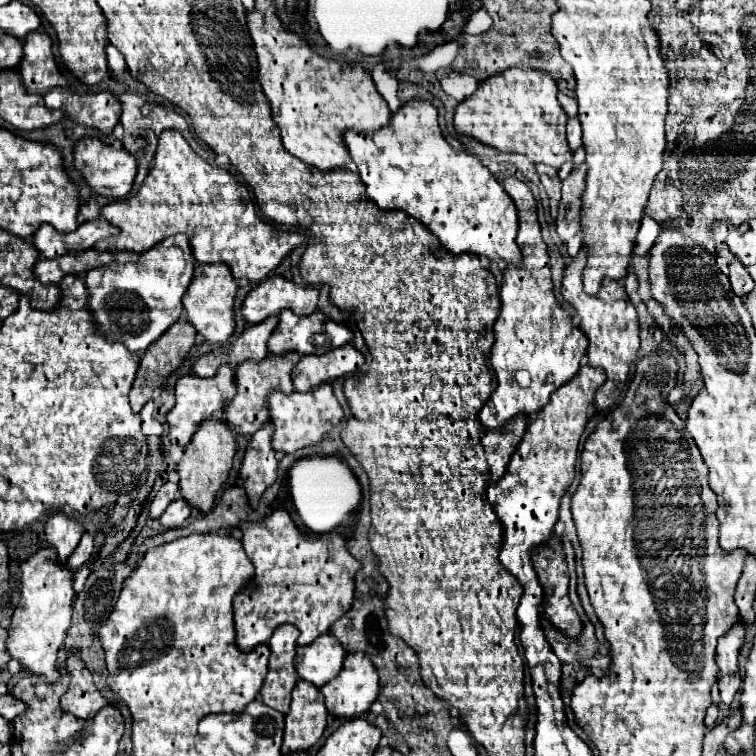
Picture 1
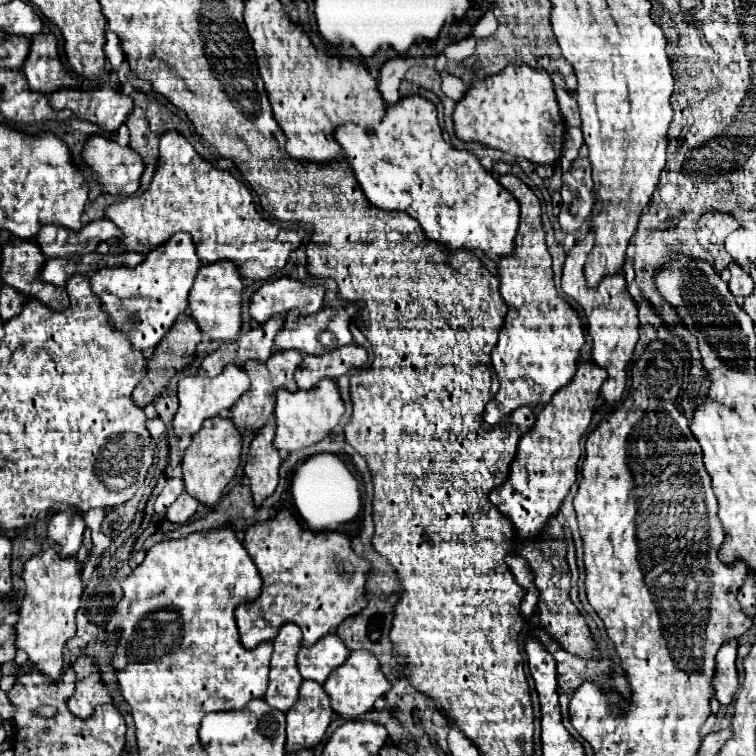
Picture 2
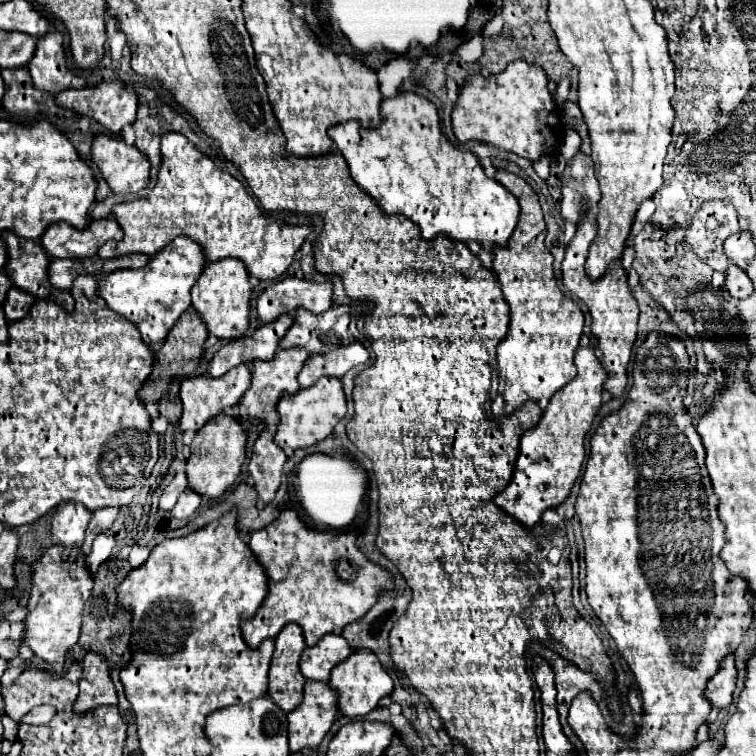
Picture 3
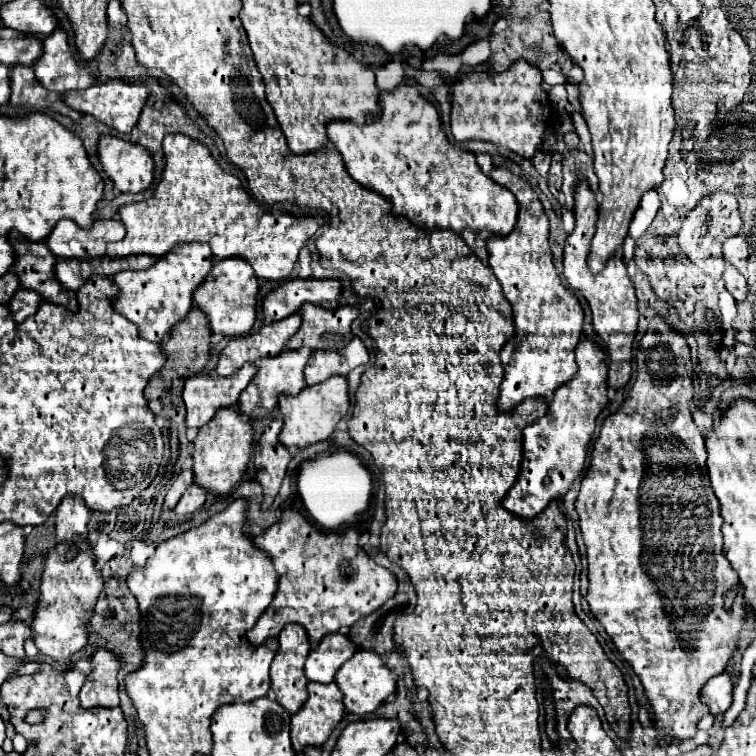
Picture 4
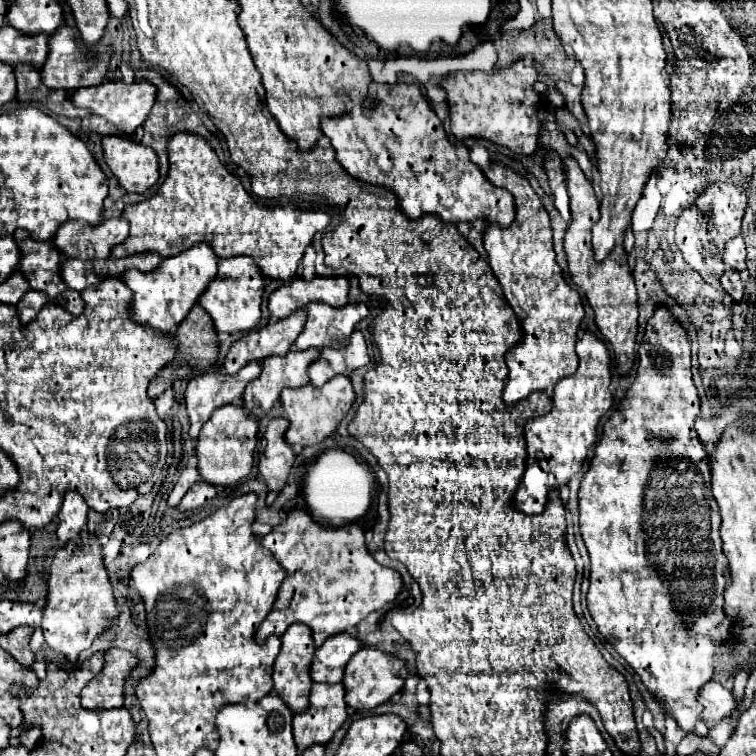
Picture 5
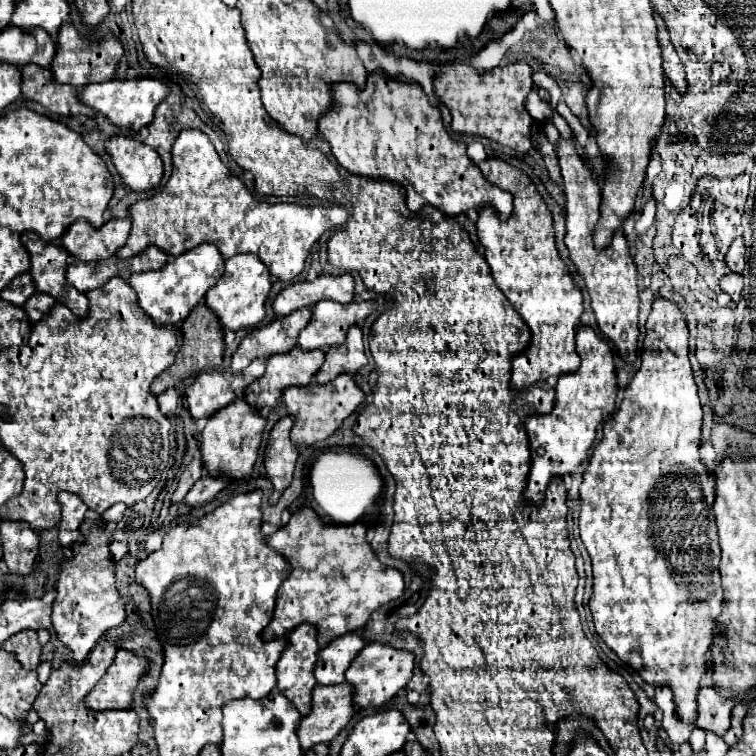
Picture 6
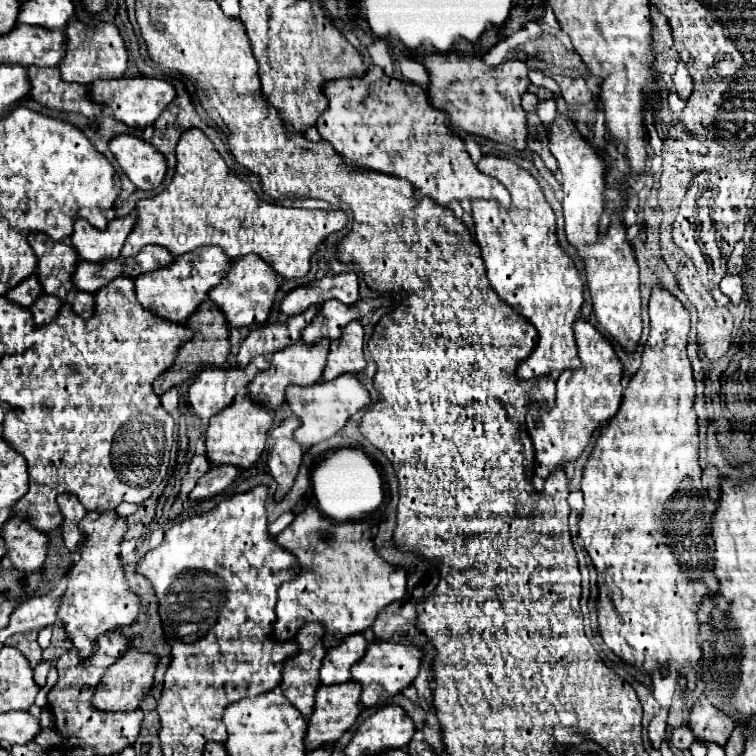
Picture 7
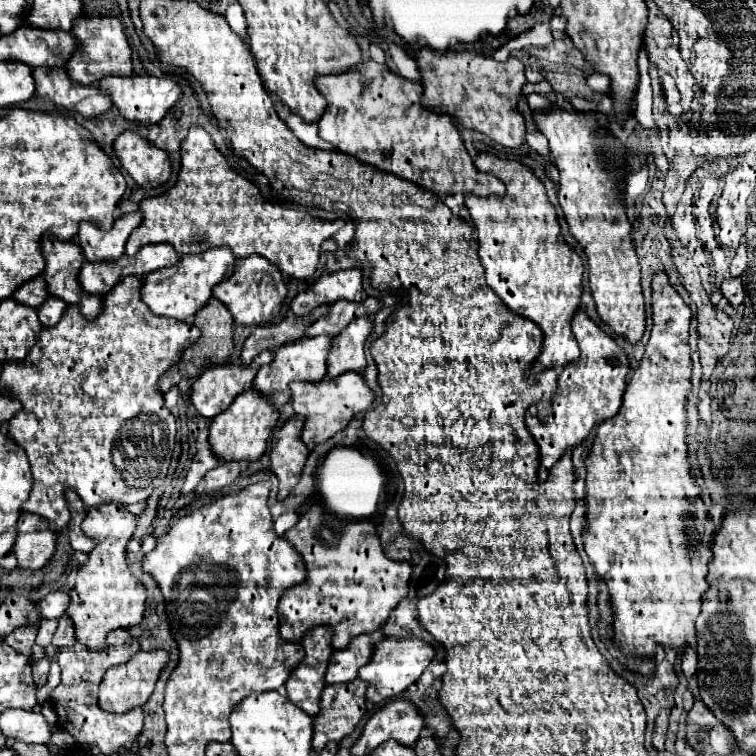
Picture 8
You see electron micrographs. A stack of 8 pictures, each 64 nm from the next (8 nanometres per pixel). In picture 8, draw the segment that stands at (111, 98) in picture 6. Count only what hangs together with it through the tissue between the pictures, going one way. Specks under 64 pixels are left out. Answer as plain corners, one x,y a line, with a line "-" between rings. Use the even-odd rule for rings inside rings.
108,76
100,82
100,88
106,90
116,104
118,112
134,124
150,126
158,124
166,112
182,98
182,88
172,78
156,78
156,76

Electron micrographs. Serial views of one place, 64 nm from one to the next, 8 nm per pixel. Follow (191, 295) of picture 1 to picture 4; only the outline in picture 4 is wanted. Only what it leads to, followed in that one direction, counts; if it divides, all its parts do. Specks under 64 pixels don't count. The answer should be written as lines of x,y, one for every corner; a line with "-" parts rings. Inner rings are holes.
242,258
216,260
210,276
194,294
196,306
208,316
212,332
224,336
246,336
256,322
256,302
258,302
258,276
252,266

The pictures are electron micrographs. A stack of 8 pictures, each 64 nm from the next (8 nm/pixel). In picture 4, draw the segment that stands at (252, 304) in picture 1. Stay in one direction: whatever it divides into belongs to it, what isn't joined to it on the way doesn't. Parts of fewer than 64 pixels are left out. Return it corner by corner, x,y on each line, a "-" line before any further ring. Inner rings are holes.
288,280
274,288
264,298
264,316
266,322
278,322
280,318
288,318
298,312
302,304
312,302
322,308
334,310
340,306
342,298
342,280

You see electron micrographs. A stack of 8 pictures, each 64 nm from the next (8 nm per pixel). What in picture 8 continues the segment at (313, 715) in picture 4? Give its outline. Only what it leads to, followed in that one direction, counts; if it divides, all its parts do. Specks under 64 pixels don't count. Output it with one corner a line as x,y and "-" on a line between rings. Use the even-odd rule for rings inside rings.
360,678
348,684
330,684
324,688
320,714
314,718
316,734
312,748
316,752
324,750
324,746
332,740
340,742
358,726
358,722
366,714
366,688
368,682
362,682

